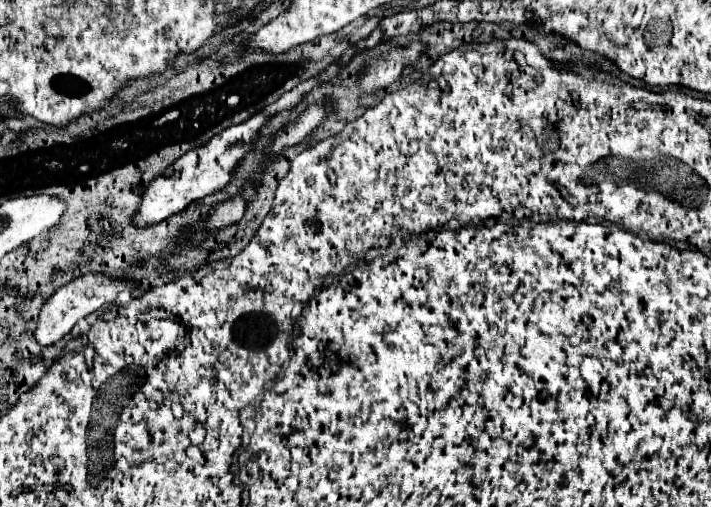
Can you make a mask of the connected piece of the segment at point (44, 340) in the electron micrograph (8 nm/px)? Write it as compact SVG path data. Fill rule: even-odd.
M86 274L76 278L74 282L62 286L56 290L56 294L50 298L50 302L46 302L46 306L40 312L40 320L38 320L38 328L36 328L36 340L42 346L50 346L52 342L58 342L60 338L64 338L78 320L86 318L88 314L92 314L94 310L102 308L104 304L110 304L120 292L132 292L134 284L132 282L122 282L118 278L108 278L104 274Z

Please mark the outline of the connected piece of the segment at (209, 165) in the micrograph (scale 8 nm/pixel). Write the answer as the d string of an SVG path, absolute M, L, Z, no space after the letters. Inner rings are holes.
M252 116L246 122L230 126L222 134L216 134L208 144L200 146L198 150L190 150L190 154L184 154L182 158L178 158L178 162L174 162L174 166L168 166L166 172L148 186L148 190L142 198L140 210L134 216L134 224L146 226L146 224L162 222L164 218L184 210L190 202L200 200L208 194L220 192L232 180L232 174L234 174L236 166L242 162L242 158L246 156L246 152L252 150L252 142L254 142L262 122L264 122L264 118L260 120L258 116Z

